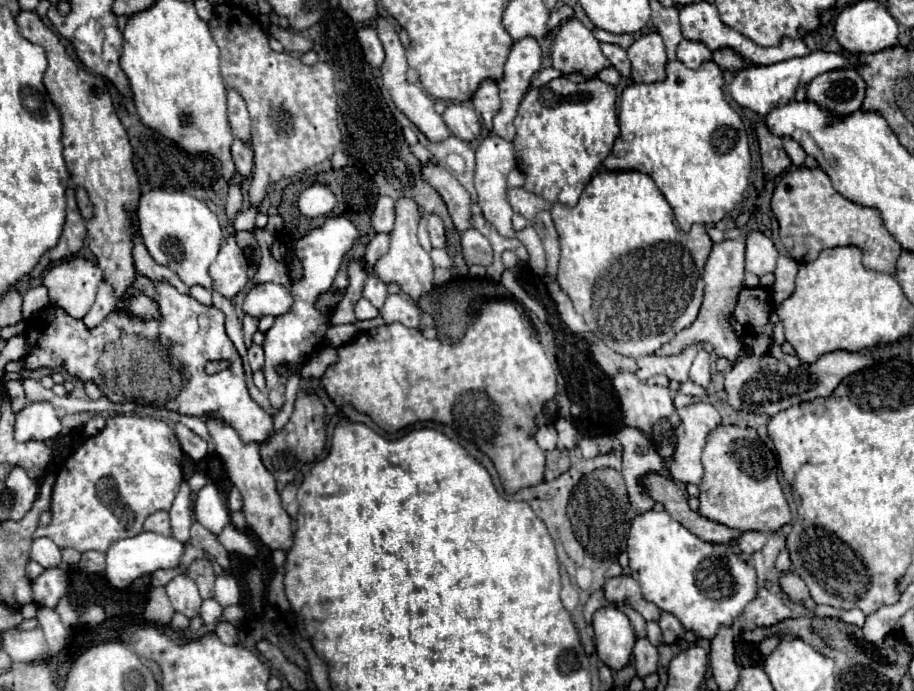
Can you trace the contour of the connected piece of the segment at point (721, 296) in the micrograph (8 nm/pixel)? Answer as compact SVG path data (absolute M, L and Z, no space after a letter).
M726 240L722 244L714 244L712 254L706 262L704 270L704 302L700 306L700 314L694 320L692 326L688 326L684 332L678 332L668 344L664 344L660 350L656 350L656 356L672 356L676 352L682 352L684 348L698 344L698 342L710 342L714 352L718 356L728 358L730 362L738 356L740 342L736 340L736 334L730 326L730 314L736 306L736 296L740 294L740 288L746 288L744 284L744 242L742 240Z

